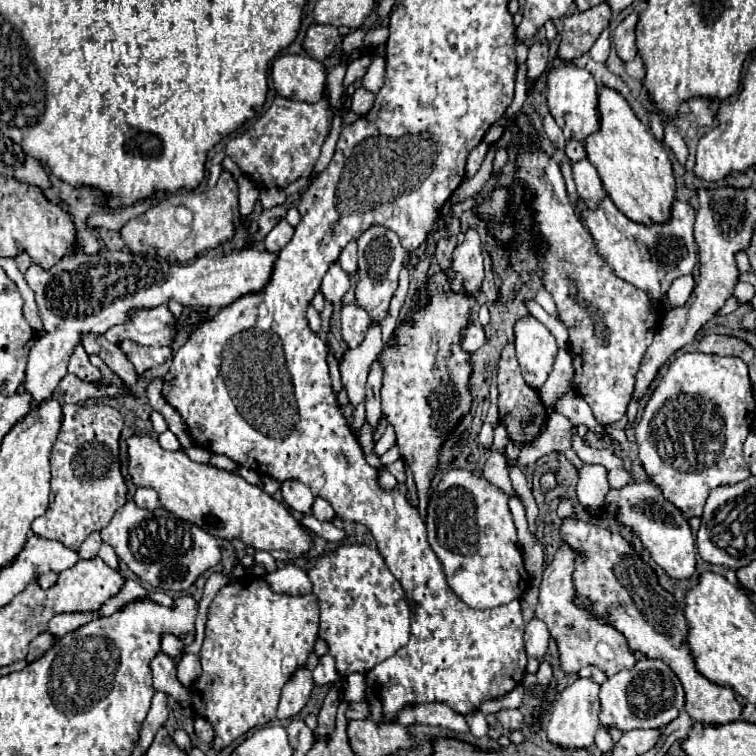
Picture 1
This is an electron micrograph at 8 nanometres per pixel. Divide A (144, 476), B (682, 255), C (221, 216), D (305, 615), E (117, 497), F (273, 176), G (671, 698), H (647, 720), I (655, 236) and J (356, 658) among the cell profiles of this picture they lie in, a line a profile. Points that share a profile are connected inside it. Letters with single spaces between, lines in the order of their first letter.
A
B I
C
D
E
F
G H
J

